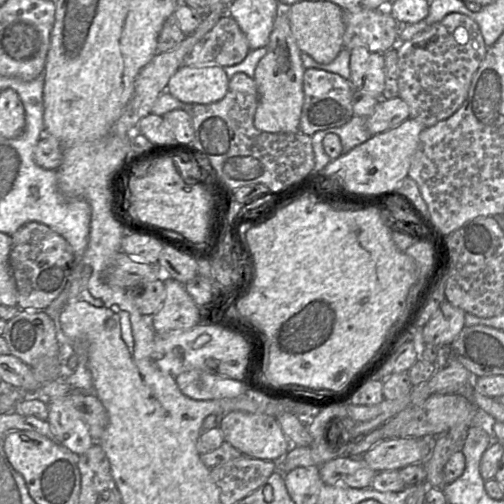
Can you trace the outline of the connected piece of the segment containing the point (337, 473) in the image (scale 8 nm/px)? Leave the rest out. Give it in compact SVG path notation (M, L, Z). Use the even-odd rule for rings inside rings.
M337 457L319 466L324 483L351 488L370 487L377 473L361 457Z

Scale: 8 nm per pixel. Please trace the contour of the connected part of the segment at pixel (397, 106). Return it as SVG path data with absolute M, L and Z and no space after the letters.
M381 98L373 114L367 117L366 125L373 136L396 128L409 118L409 106L402 98Z

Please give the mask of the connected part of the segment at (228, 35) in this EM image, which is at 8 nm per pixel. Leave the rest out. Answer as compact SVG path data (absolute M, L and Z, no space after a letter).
M226 13L186 54L182 66L233 66L242 62L249 51L245 34Z

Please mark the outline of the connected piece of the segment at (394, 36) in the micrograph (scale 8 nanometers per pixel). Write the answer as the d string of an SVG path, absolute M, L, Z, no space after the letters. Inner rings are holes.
M384 9L344 11L346 29L343 48L365 47L371 52L385 53L399 43L401 25Z

